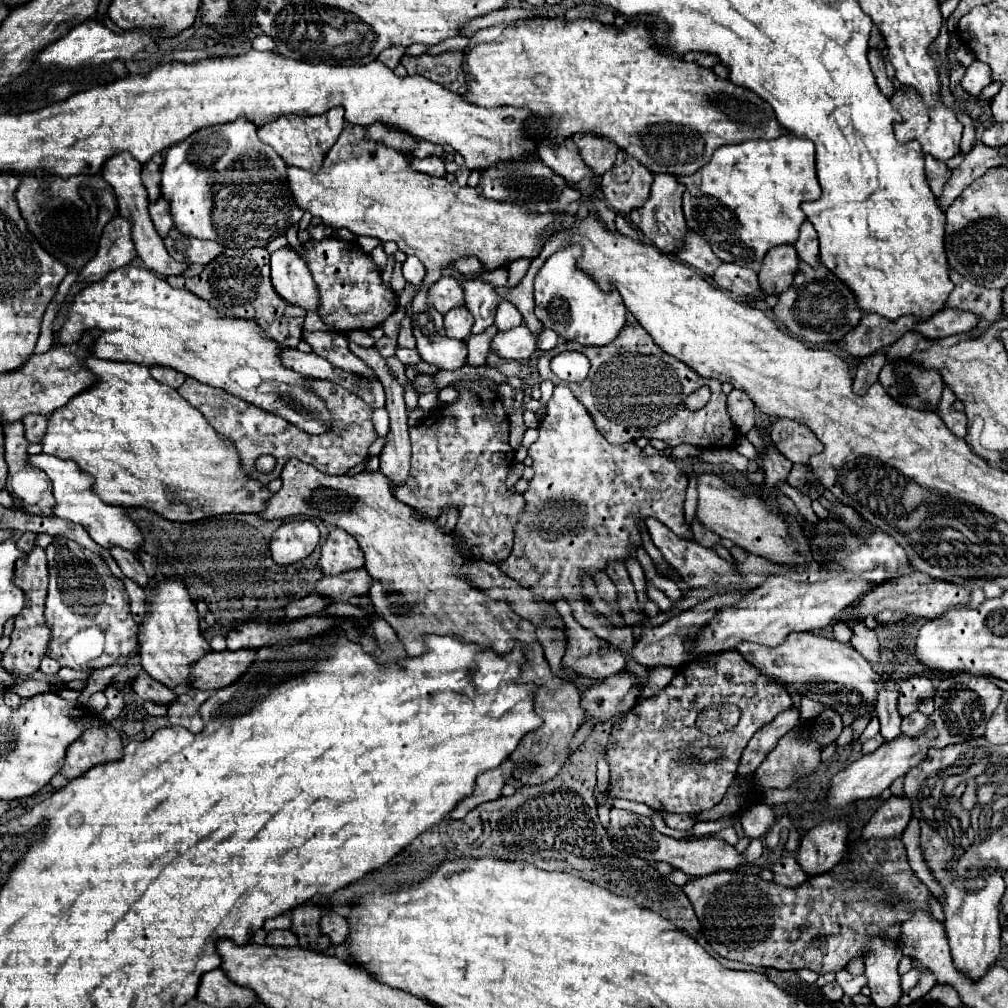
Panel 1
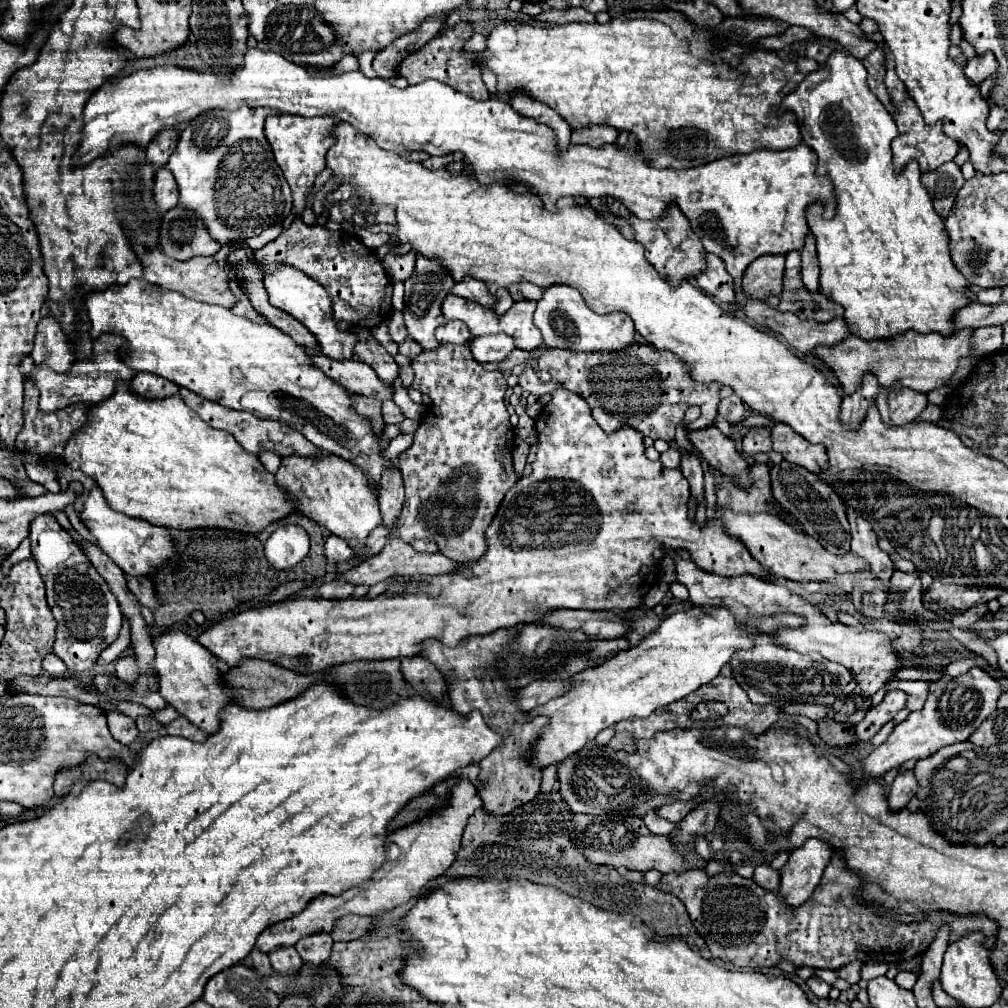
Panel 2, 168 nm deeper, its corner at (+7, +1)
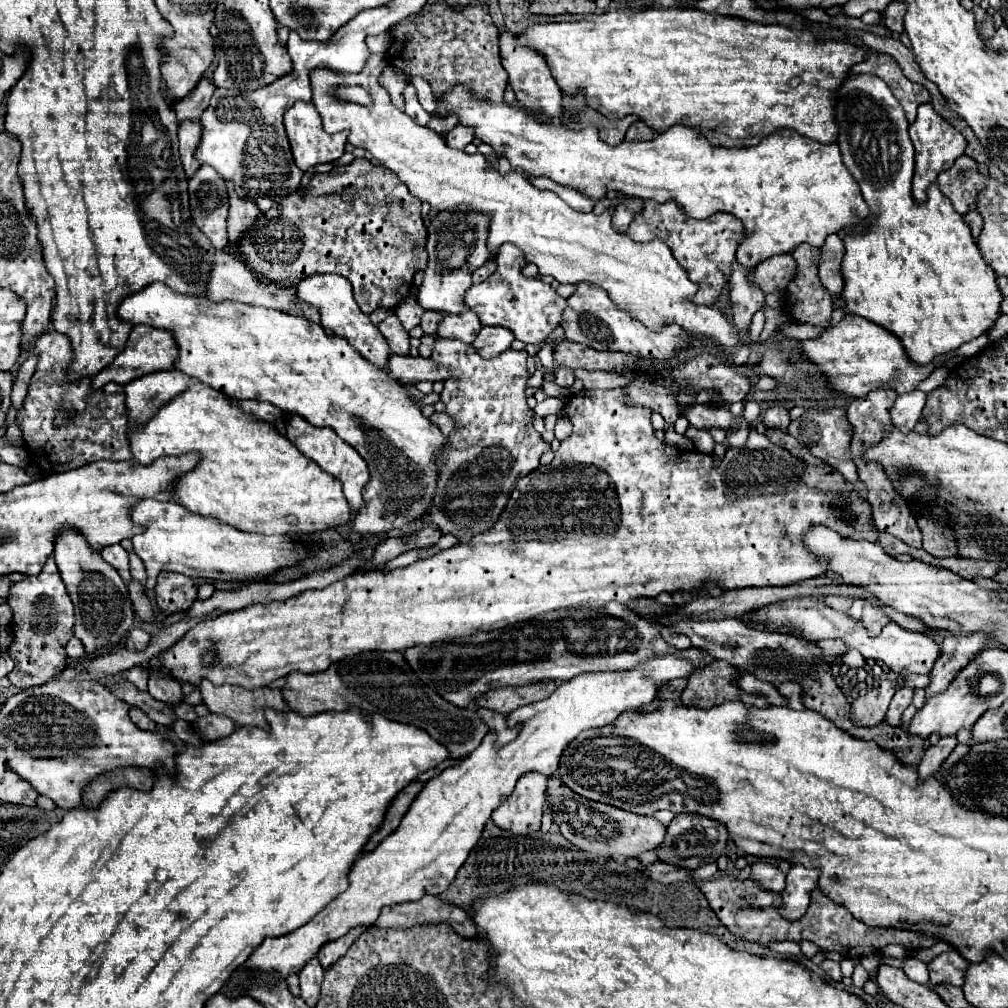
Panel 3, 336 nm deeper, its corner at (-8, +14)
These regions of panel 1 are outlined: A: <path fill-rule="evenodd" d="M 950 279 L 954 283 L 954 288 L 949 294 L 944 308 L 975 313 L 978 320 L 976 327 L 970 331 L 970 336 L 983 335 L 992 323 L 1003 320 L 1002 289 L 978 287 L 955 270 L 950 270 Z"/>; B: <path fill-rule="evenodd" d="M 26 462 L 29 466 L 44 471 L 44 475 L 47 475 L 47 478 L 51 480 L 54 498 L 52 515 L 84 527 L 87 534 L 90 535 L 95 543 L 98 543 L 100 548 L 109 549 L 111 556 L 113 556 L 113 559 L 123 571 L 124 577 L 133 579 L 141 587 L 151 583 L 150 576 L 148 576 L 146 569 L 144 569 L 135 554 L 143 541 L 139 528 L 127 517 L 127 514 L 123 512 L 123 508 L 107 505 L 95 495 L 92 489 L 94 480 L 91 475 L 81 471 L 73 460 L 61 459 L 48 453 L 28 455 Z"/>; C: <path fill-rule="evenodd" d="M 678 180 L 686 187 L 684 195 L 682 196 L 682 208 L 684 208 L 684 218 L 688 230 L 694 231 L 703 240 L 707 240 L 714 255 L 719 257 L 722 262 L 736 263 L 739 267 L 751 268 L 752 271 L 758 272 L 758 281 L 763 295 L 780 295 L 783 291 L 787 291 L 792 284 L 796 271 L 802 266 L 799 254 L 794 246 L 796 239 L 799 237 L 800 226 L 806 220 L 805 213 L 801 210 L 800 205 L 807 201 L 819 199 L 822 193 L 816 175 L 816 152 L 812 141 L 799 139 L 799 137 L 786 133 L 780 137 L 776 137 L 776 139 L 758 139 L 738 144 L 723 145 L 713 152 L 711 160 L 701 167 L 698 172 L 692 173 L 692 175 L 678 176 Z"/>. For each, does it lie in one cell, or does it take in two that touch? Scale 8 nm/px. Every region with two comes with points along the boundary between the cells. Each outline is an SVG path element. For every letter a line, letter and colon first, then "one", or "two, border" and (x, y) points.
A: one
B: two, border (108, 548), (117, 544), (130, 549), (134, 553)
C: two, border (793, 244), (784, 243), (773, 246), (764, 255), (758, 271)

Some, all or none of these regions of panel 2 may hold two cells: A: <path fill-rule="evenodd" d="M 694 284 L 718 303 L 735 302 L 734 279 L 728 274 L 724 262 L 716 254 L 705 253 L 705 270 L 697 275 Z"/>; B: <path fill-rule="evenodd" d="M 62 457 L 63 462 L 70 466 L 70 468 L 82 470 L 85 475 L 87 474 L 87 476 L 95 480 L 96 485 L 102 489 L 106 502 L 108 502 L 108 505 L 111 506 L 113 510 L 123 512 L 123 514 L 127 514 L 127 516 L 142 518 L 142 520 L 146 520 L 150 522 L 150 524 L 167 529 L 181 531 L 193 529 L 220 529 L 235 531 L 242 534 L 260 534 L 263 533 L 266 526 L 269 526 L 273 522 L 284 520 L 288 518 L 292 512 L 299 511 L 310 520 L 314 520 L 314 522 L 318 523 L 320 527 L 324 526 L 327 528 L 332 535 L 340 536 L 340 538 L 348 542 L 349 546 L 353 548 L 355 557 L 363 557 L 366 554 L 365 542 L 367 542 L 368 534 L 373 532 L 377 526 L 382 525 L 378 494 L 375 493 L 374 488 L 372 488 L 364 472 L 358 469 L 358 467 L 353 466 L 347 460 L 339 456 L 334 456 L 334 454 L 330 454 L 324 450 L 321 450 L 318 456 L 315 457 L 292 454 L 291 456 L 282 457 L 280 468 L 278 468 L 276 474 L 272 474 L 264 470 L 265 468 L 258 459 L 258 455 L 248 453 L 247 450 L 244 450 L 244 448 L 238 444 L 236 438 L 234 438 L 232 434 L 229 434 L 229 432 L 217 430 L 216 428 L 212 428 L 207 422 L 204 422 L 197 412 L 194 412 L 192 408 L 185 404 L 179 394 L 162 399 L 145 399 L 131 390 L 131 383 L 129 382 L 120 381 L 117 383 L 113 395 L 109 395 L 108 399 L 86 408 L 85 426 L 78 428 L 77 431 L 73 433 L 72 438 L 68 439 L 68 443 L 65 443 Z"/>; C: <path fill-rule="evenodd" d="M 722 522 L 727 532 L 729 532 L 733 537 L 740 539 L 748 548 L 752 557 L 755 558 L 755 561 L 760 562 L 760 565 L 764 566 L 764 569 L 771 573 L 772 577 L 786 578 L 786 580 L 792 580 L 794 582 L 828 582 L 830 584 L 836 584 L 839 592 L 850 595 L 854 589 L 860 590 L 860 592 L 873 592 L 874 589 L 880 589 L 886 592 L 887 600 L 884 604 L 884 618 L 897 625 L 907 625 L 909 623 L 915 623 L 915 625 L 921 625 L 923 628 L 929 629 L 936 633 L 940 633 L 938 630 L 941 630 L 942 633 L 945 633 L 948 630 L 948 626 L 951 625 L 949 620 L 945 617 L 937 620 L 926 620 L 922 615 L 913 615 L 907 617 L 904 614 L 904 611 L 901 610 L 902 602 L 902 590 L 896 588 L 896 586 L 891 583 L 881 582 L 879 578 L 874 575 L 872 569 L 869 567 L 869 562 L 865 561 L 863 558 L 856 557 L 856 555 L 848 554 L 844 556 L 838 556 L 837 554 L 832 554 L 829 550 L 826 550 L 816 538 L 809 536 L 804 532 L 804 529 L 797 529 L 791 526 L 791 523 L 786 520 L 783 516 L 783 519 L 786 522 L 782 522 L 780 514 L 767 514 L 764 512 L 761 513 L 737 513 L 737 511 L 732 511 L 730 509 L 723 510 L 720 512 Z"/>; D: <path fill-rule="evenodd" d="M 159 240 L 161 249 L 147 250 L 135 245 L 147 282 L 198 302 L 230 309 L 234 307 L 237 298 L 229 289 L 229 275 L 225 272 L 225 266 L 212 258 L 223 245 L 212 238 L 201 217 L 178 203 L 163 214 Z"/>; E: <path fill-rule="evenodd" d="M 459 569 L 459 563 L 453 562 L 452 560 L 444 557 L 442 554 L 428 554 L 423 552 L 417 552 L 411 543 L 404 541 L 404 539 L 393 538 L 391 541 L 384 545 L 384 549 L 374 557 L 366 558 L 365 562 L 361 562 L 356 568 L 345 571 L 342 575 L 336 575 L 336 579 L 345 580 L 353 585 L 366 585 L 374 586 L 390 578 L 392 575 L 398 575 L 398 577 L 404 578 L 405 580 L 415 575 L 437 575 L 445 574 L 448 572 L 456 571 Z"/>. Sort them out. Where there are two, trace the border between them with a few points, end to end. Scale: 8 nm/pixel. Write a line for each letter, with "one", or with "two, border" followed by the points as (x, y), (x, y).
A: one
B: two, border (275, 474), (276, 481), (297, 499), (297, 510)
C: one
D: two, border (160, 251), (169, 257), (181, 260), (200, 255), (211, 256)
E: one

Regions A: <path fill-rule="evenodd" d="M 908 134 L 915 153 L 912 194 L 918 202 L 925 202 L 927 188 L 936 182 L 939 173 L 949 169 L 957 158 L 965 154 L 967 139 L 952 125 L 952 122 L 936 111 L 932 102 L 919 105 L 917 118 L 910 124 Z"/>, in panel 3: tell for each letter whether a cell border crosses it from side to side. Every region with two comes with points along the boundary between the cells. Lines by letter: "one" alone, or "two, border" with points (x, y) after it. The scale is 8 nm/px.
A: one

